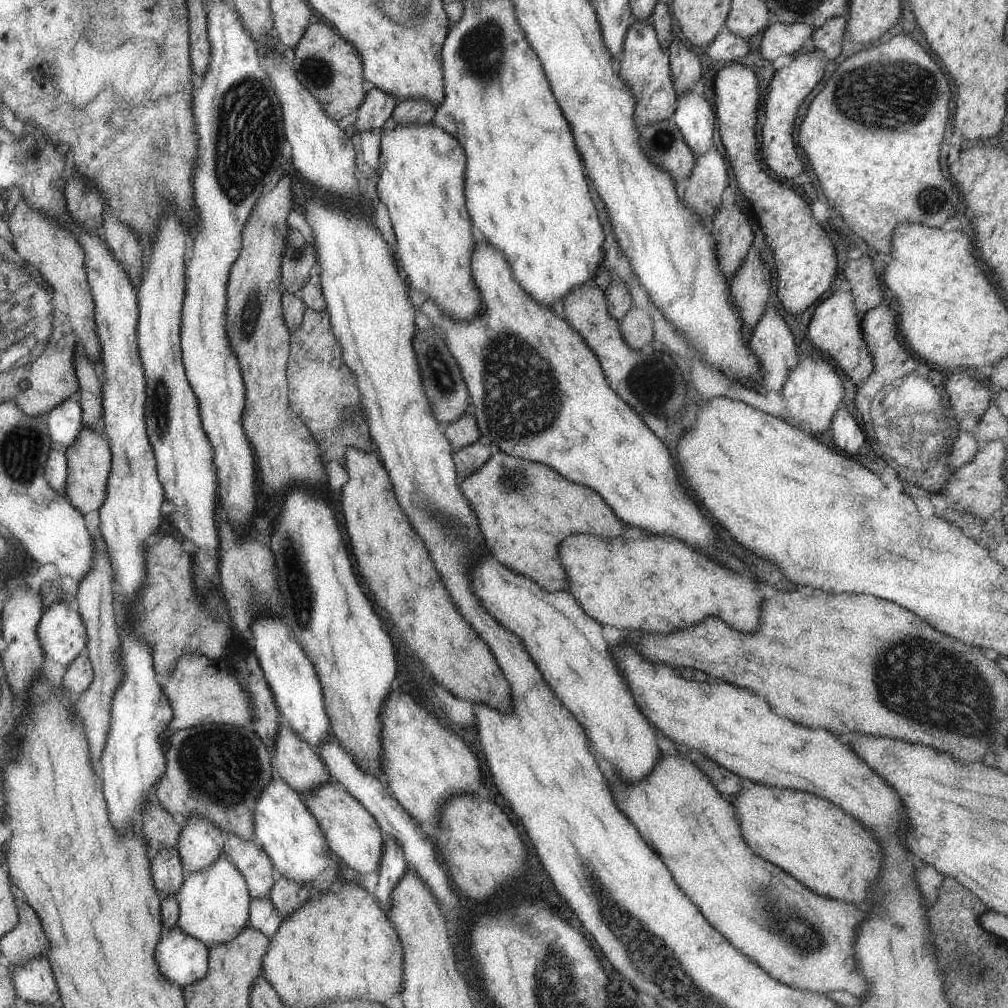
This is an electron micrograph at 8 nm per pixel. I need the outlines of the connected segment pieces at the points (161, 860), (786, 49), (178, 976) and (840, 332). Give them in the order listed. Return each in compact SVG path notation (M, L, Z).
M162 849L154 854L153 883L158 894L165 899L177 896L186 879L186 872L181 861L180 852L174 849Z
M776 21L762 30L760 54L769 62L773 62L778 56L794 54L813 32L814 28L806 23L784 24Z
M176 926L158 945L157 965L171 983L187 988L209 972L209 947Z
M844 287L836 291L830 298L826 298L817 306L806 329L806 334L808 334L808 338L810 338L810 342L815 346L815 349L820 350L822 353L821 356L830 356L830 358L836 362L836 366L838 366L854 384L862 384L870 376L873 370L873 360L866 341L864 340L863 332L861 331L861 319L857 316L852 293L847 288Z

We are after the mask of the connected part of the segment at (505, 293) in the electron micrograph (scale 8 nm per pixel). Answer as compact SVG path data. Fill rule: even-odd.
M478 242L472 254L472 274L482 296L480 316L470 320L455 319L437 303L426 300L421 312L444 330L446 346L457 360L475 406L474 416L481 436L488 436L499 450L526 460L552 466L564 478L584 484L606 500L606 504L630 526L640 526L652 534L670 534L698 546L706 554L714 554L714 530L710 520L702 518L702 510L678 480L678 470L668 448L648 430L640 416L612 390L596 355L581 334L566 319L542 303L535 301L514 278L510 264L492 244ZM486 318L486 332L476 332L476 320ZM540 394L542 394L542 426L540 426ZM518 408L526 408L526 418Z

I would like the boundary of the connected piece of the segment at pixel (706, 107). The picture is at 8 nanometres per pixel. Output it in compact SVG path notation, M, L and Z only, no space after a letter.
M700 90L680 95L678 102L670 120L680 129L696 160L715 148L712 136L716 115Z

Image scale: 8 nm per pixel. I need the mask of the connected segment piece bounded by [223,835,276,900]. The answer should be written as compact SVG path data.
M229 835L224 844L223 855L234 863L246 881L252 900L266 899L274 886L274 872L271 858L264 849L252 841L243 841Z

